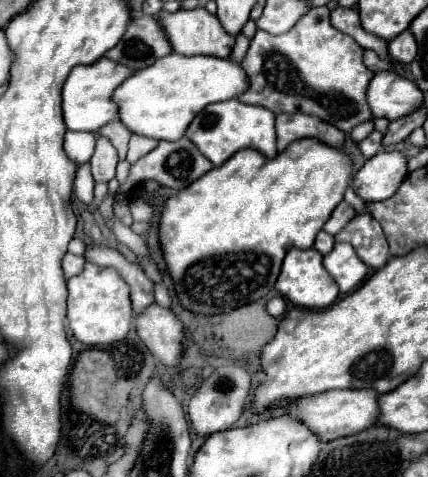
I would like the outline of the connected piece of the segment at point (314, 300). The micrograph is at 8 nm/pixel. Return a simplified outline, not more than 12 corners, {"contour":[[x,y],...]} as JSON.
{"contour":[[290,248],[274,286],[296,306],[326,308],[338,286],[316,248]]}

